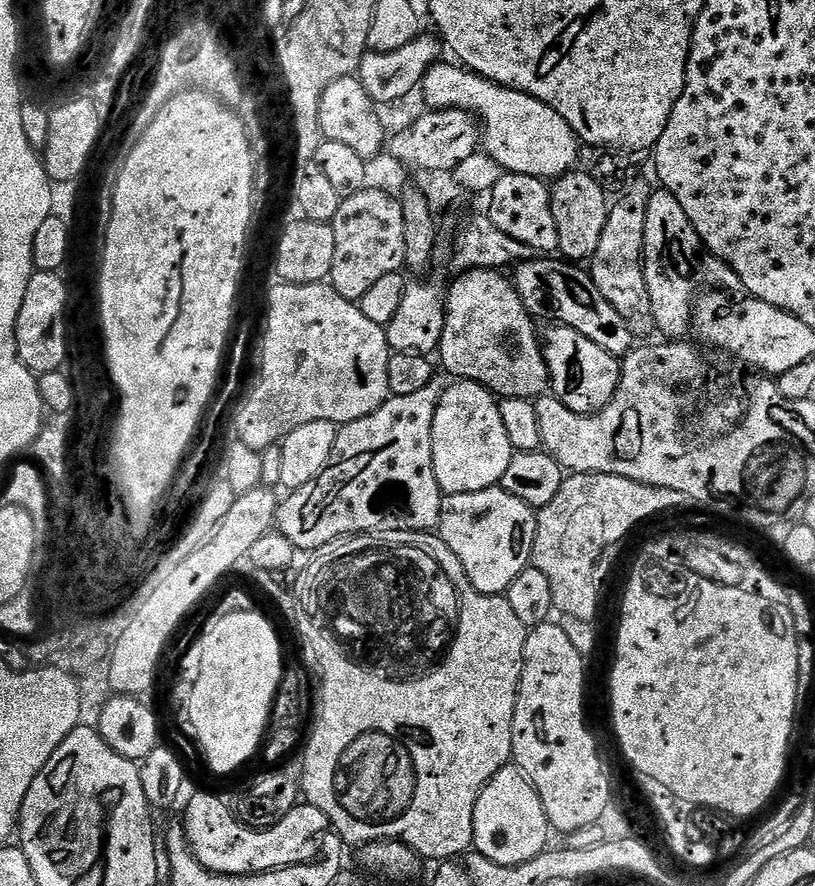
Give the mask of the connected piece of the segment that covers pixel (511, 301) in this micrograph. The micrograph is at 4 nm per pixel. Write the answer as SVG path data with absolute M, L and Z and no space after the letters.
M499 271L465 272L457 275L452 289L447 289L444 305L444 329L438 349L440 364L457 381L478 383L496 398L532 398L540 387L545 387L546 357L541 345L536 344L536 332L532 329L533 317L524 309L511 279L504 280Z

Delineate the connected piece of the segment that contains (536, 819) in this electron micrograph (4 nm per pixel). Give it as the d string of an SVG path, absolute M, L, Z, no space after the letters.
M500 768L480 789L472 811L472 848L490 862L512 867L538 859L549 847L548 832L550 833L550 825L546 810L519 768Z

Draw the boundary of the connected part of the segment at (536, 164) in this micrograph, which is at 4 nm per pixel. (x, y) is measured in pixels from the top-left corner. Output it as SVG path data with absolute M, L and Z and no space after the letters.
M438 62L424 75L418 85L419 94L424 95L429 109L461 108L475 114L478 120L480 115L484 123L482 148L498 169L508 174L555 178L573 167L578 141L568 129L568 123L553 108L547 108L525 92L515 92L512 88L485 80L463 66L444 63Z

